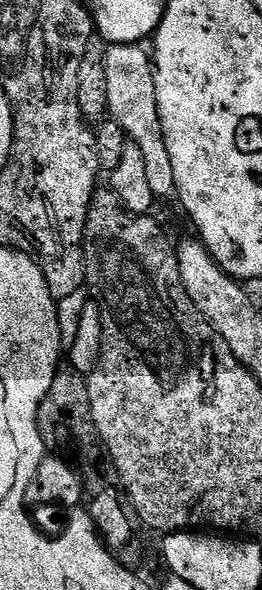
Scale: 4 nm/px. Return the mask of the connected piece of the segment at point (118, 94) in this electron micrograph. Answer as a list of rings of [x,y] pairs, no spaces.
[[[138,43],[114,45],[108,49],[107,88],[112,88],[112,100],[107,103],[107,108],[120,129],[131,140],[135,139],[138,145],[136,147],[145,163],[150,189],[158,199],[170,196],[173,198],[176,193],[176,177],[159,117],[155,62],[151,54],[147,54],[143,49],[144,47]]]

